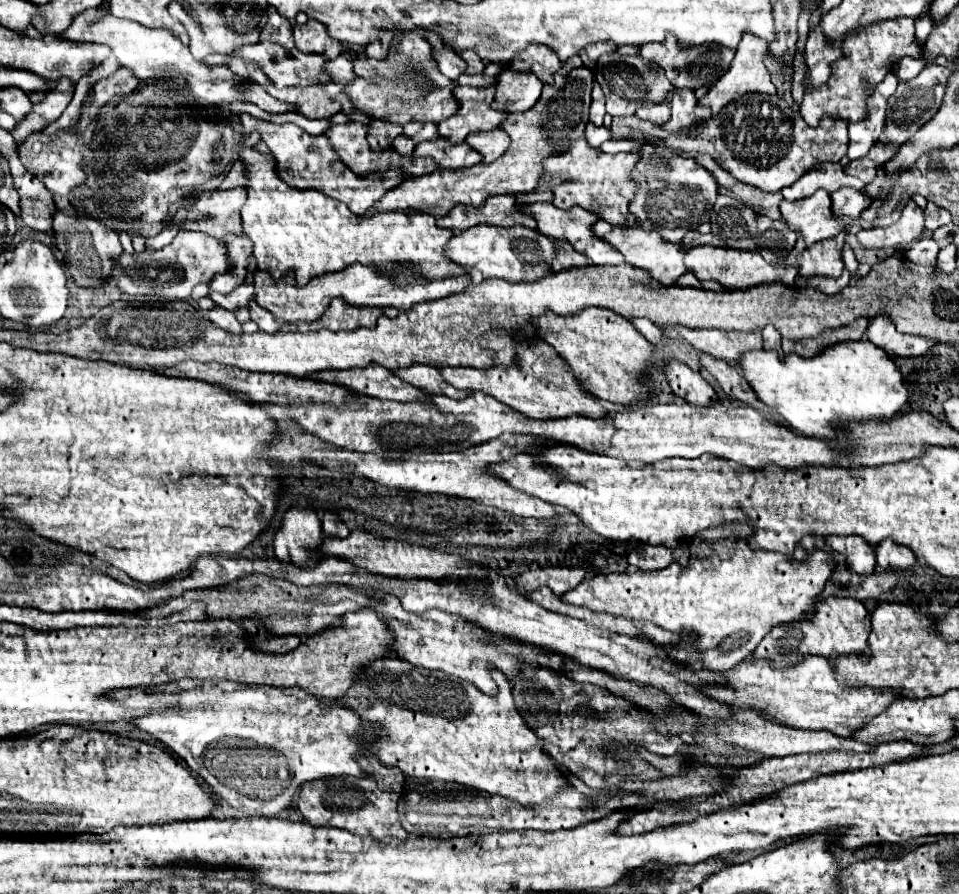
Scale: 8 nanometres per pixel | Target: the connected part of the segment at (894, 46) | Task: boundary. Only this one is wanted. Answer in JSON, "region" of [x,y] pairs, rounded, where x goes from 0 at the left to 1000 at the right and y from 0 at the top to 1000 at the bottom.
{"region":[[[947,19],[926,21],[926,23],[918,23],[911,28],[884,35],[882,41],[878,44],[878,64],[865,73],[868,77],[865,88],[855,97],[840,100],[836,117],[834,117],[836,133],[845,142],[851,142],[859,129],[878,131],[882,135],[897,135],[899,131],[903,131],[905,106],[901,104],[901,97],[916,95],[924,86],[924,82],[934,77],[941,64],[959,66],[961,62],[966,62],[964,48],[955,44],[953,21],[947,21]]]}

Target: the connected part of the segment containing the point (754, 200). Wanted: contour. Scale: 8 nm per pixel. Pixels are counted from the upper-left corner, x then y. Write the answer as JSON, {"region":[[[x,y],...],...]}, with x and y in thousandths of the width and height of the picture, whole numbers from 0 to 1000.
{"region":[[[767,200],[761,202],[763,209],[770,209],[770,223],[774,227],[778,227],[782,234],[795,238],[795,240],[801,240],[803,245],[815,245],[815,238],[813,238],[813,225],[818,223],[815,216],[799,216],[799,214],[790,214],[790,209],[782,209],[778,205],[772,205]]]}

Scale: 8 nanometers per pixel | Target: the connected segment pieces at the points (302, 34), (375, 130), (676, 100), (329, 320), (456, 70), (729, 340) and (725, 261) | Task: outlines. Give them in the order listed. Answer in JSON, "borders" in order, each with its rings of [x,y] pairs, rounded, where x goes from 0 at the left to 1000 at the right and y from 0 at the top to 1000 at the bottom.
{"borders":[[[[321,23],[319,28],[308,27],[304,30],[304,37],[309,53],[319,59],[340,62],[340,55],[348,48],[342,41],[340,30],[332,23]]],[[[388,135],[384,140],[386,151],[384,151],[384,160],[390,169],[398,169],[405,167],[409,162],[409,158],[419,151],[419,142],[411,140],[411,138],[398,138],[398,135]]],[[[705,97],[701,102],[701,129],[692,138],[692,144],[699,149],[711,147],[711,144],[722,144],[726,138],[740,133],[740,129],[742,129],[740,120],[732,120],[728,115],[724,100]]],[[[348,334],[342,343],[342,348],[336,352],[336,357],[330,359],[330,366],[342,366],[346,370],[352,370],[357,368],[363,359],[373,359],[377,361],[377,355],[380,352],[386,352],[390,350],[392,346],[386,346],[386,343],[371,343],[371,341],[363,341],[363,339],[357,339],[357,334]]],[[[444,35],[444,44],[446,44],[448,50],[453,50],[453,55],[455,55],[457,77],[459,77],[467,88],[478,88],[478,86],[486,79],[486,68],[482,68],[480,62],[473,62],[473,59],[469,57],[469,53],[465,53],[461,46],[457,46],[457,39],[453,39],[450,35]]],[[[705,366],[707,375],[715,379],[724,390],[745,397],[749,402],[767,404],[774,399],[774,393],[786,393],[795,390],[795,372],[782,370],[719,370],[717,366]]],[[[742,274],[719,279],[713,287],[713,294],[719,301],[726,303],[728,312],[732,312],[732,314],[747,312],[755,321],[763,321],[763,323],[780,323],[784,319],[805,319],[810,317],[828,320],[833,308],[833,300],[830,296],[799,294],[792,283],[778,283],[778,281],[770,281],[770,279],[753,279],[753,276],[742,276]]]]}

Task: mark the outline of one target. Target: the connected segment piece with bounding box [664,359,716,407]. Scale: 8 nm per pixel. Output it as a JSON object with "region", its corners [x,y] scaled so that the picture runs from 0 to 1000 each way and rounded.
{"region":[[[697,402],[692,406],[692,419],[703,437],[705,444],[711,444],[713,449],[722,453],[740,453],[747,449],[747,437],[730,422],[730,417],[722,415],[717,408]]]}

